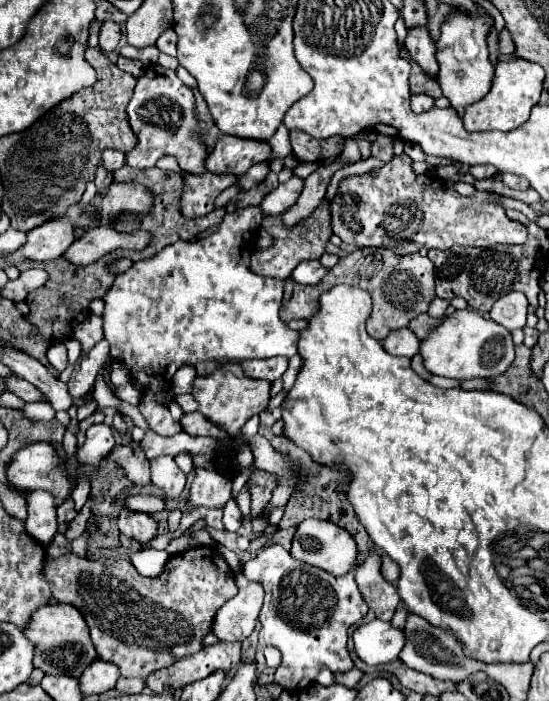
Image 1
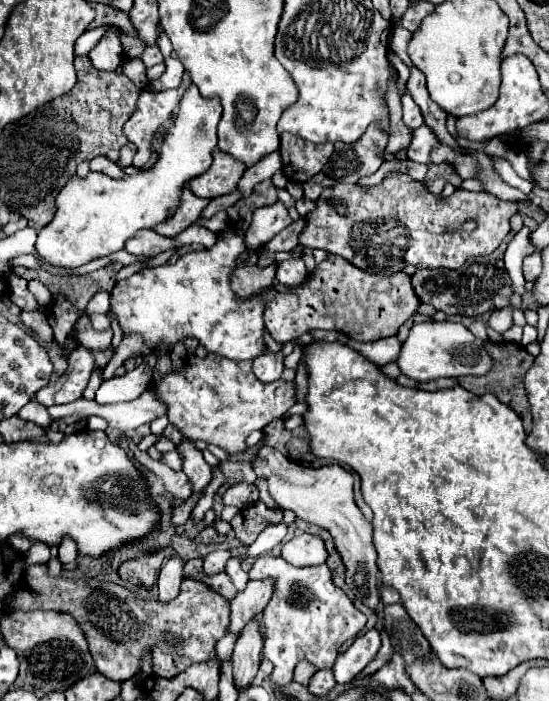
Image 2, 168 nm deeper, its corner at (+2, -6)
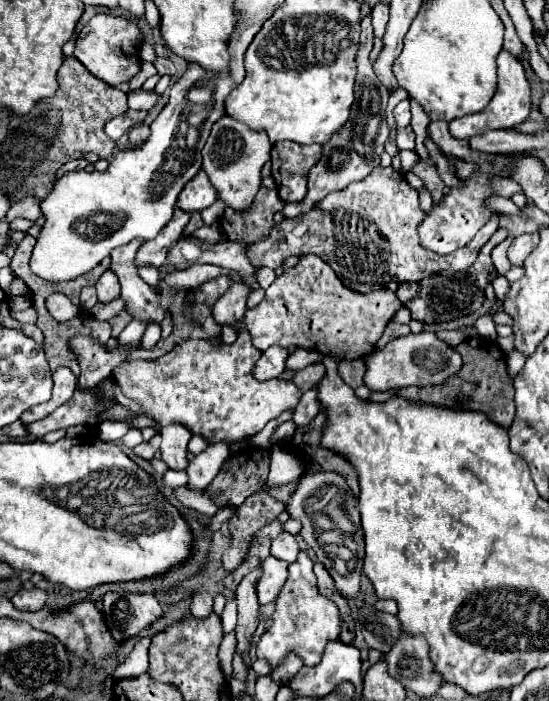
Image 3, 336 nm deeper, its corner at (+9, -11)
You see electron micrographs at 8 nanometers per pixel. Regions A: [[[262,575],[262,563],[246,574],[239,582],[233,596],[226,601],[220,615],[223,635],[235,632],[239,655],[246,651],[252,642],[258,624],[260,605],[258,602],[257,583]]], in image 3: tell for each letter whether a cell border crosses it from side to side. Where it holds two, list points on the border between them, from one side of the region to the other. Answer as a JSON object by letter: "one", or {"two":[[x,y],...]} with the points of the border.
{"A":{"two":[[233,595],[237,614],[234,631]]}}

